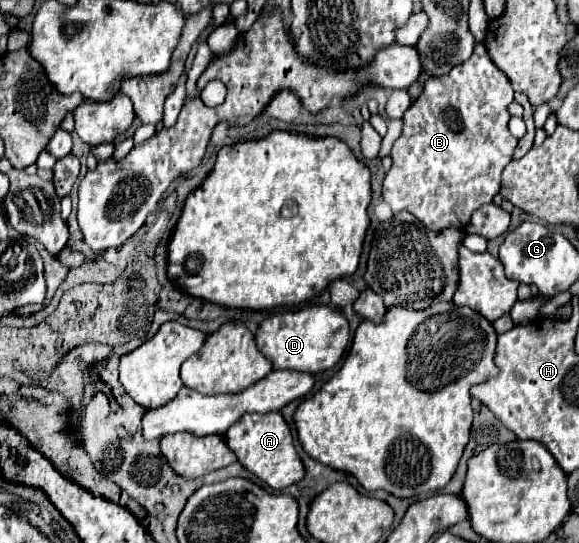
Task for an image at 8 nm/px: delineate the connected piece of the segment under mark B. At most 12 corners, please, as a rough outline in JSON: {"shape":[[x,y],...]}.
{"shape":[[482,42],[404,114],[384,202],[464,230],[500,192],[514,90]]}

